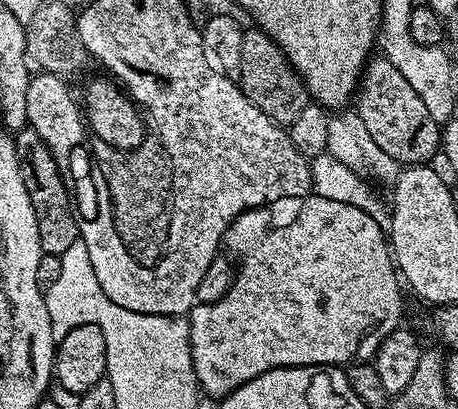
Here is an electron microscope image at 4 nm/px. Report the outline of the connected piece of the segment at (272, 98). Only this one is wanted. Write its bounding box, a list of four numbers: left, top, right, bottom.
[240,27,310,127]

